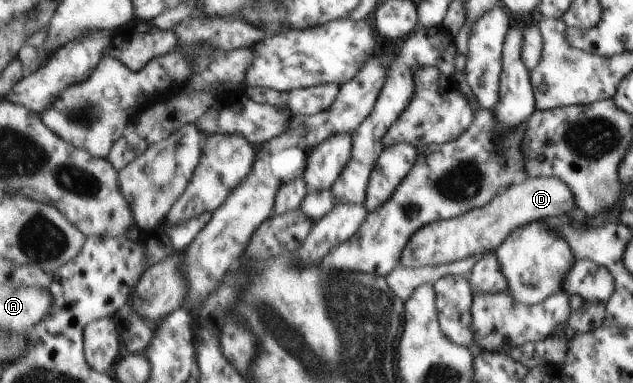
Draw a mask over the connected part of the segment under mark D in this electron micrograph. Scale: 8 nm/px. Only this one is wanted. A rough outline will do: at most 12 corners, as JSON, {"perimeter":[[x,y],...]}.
{"perimeter":[[561,178],[521,181],[485,207],[423,225],[403,267],[492,252],[575,207]]}

